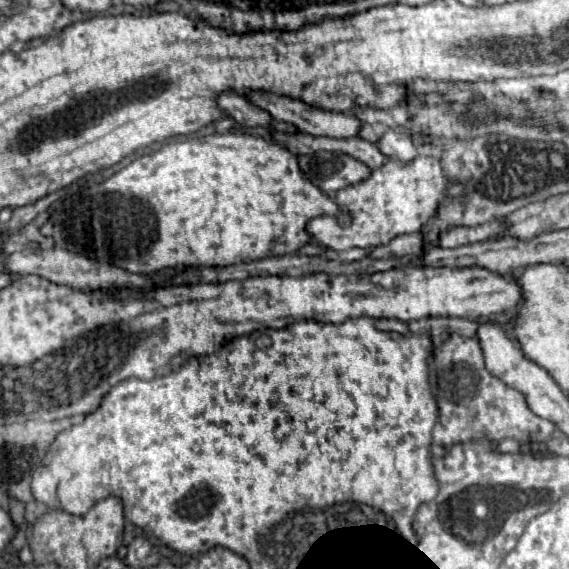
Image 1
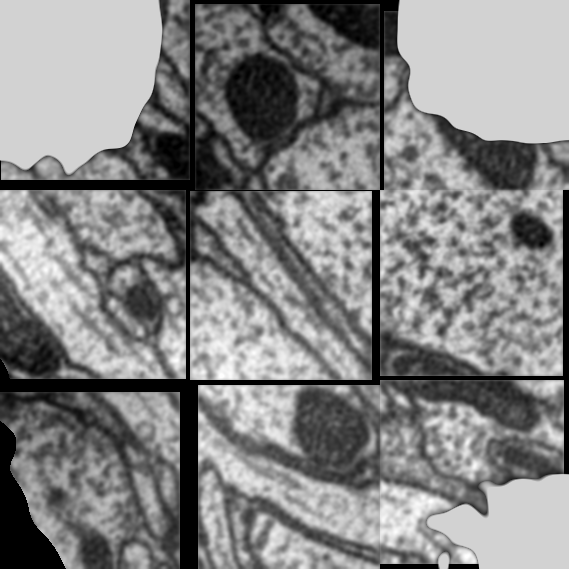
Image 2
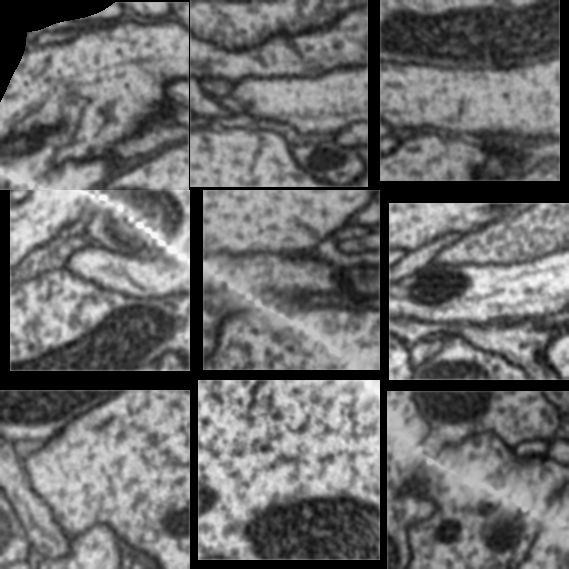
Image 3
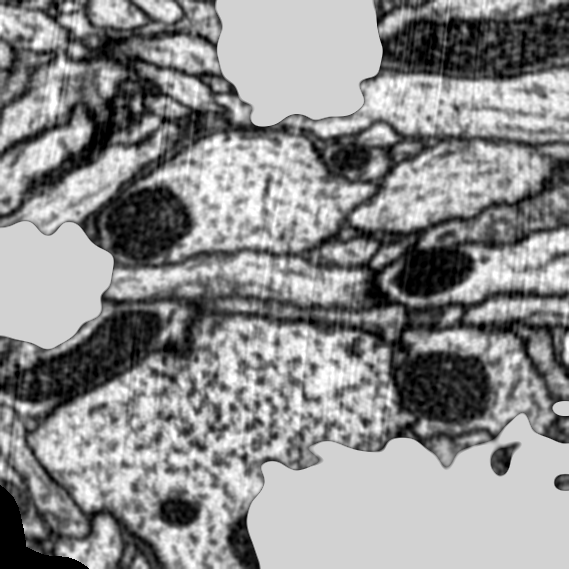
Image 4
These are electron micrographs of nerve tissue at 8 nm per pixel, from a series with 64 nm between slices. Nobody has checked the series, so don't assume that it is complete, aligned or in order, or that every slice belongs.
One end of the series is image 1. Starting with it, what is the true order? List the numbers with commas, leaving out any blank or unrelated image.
1, 3, 4, 2

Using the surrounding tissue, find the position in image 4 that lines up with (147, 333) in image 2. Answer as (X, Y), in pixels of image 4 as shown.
(334, 144)

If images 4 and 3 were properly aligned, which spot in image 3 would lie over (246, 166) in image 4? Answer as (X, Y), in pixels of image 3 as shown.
(228, 170)

